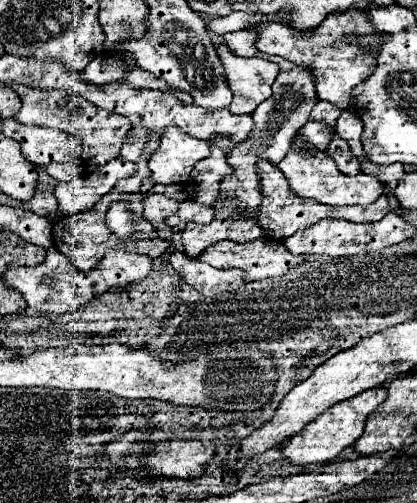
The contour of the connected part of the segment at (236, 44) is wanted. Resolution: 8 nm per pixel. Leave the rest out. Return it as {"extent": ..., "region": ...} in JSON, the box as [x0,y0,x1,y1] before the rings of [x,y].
{"extent":[224,29,268,59],"region":[[[242,29],[242,31],[234,31],[234,33],[226,33],[224,41],[240,57],[264,57],[264,59],[268,59],[268,55],[264,55],[256,49],[256,37],[258,37],[256,31]]]}

